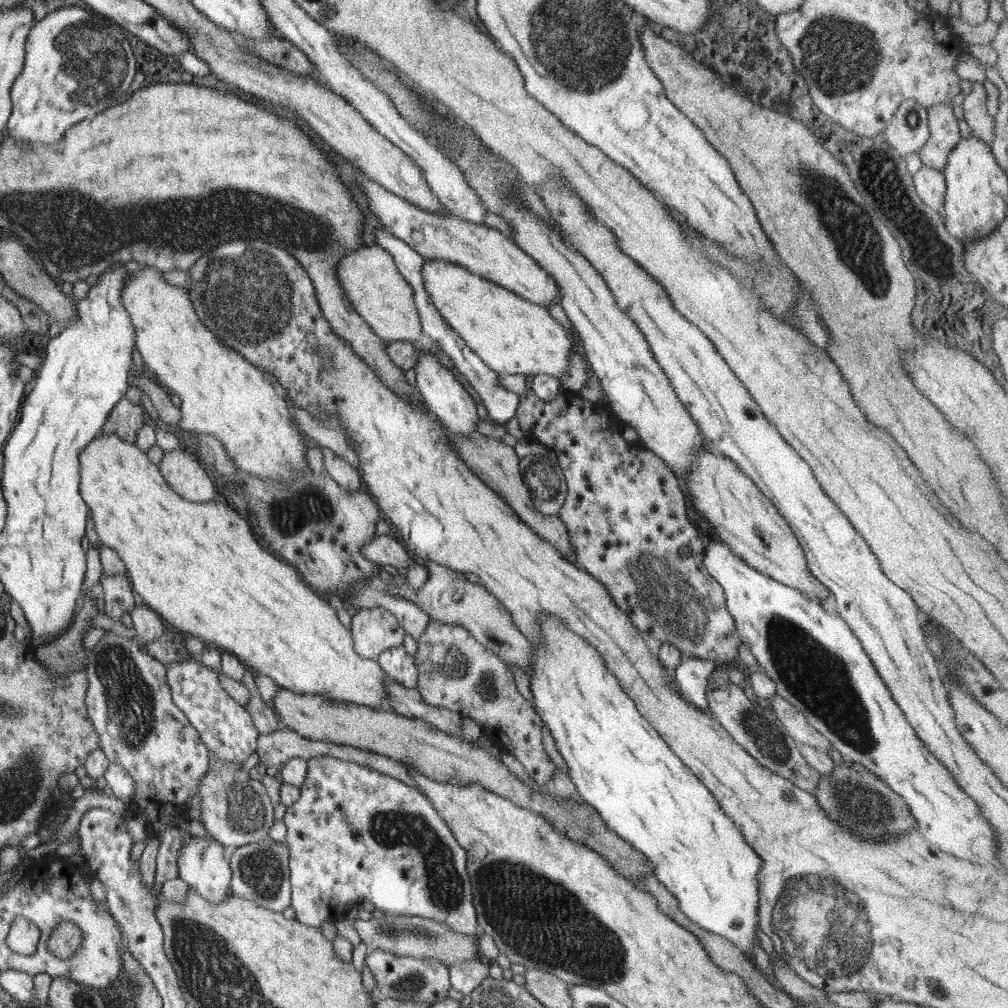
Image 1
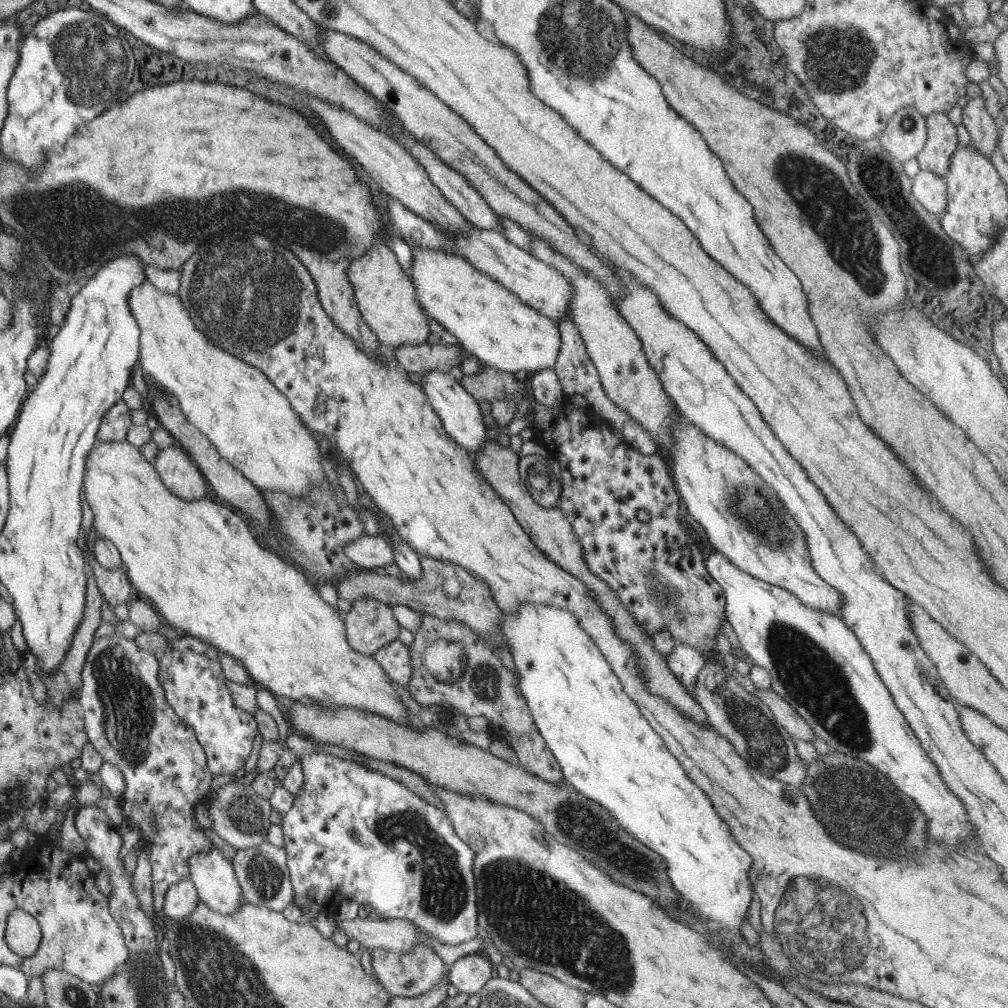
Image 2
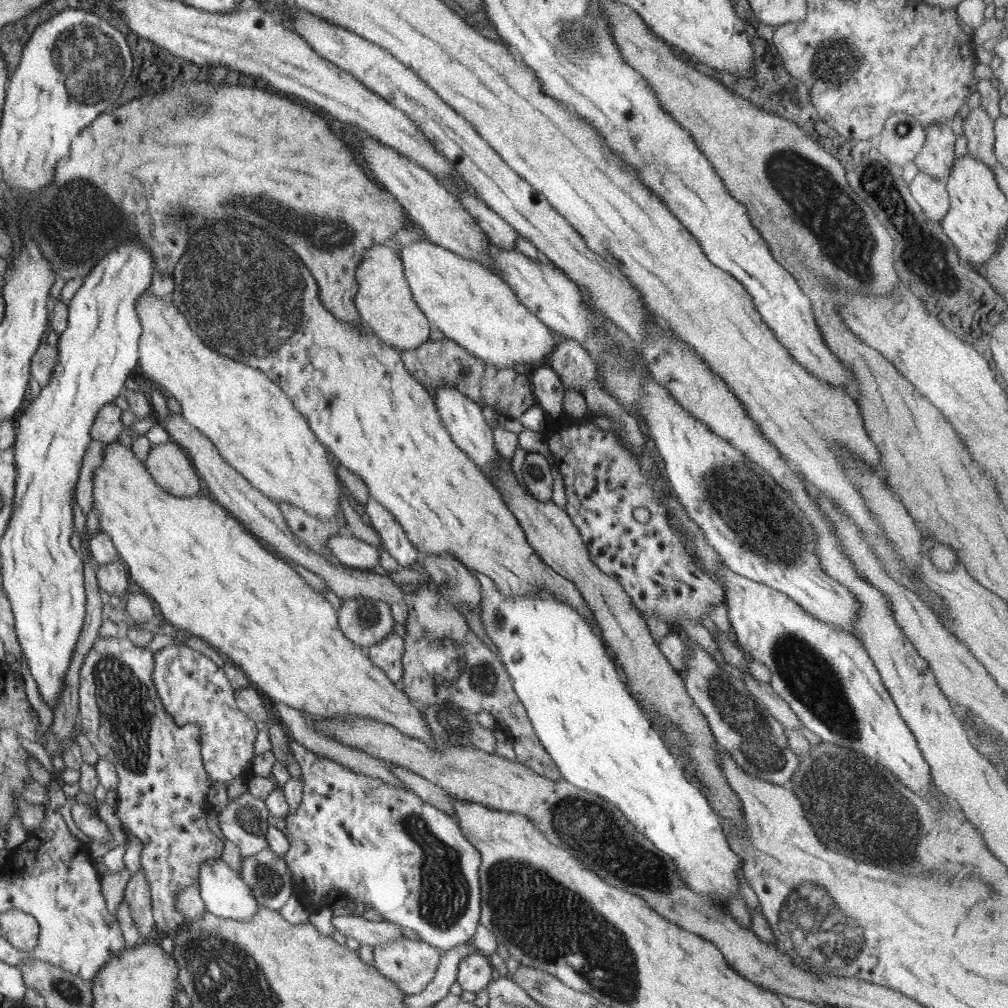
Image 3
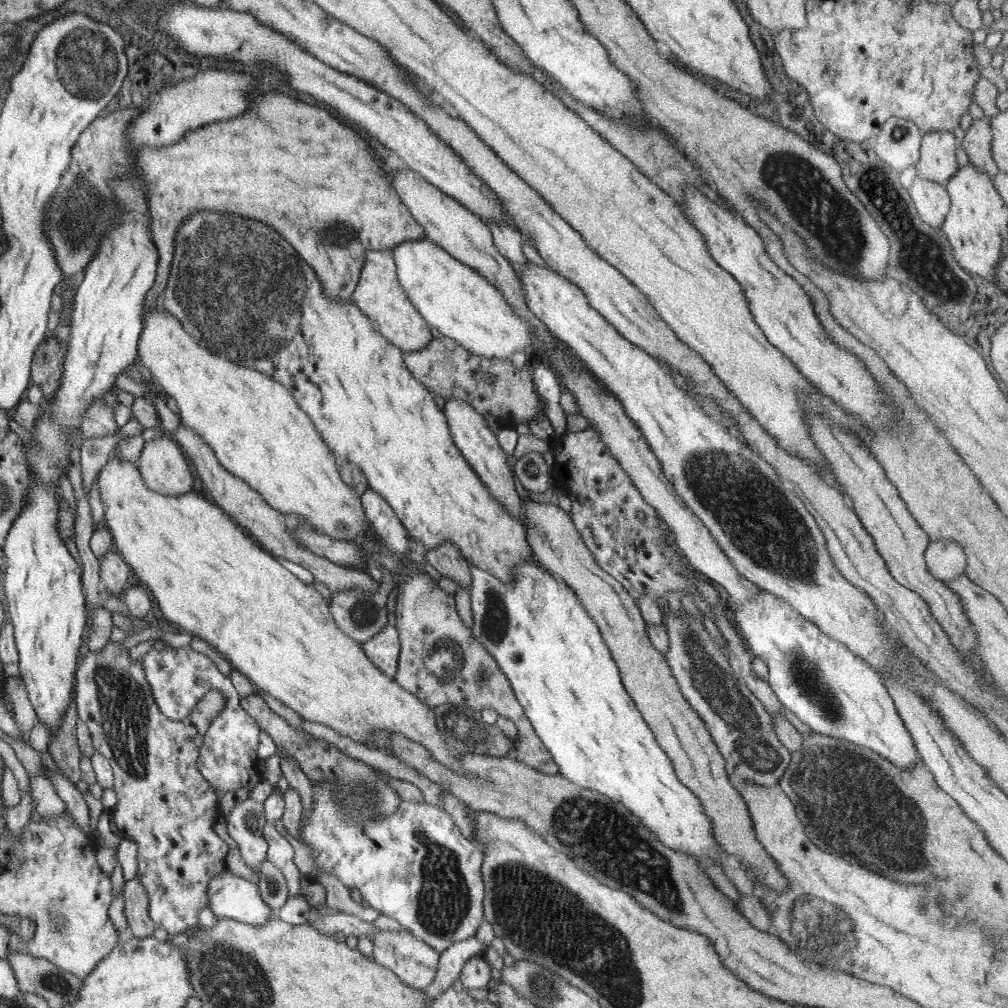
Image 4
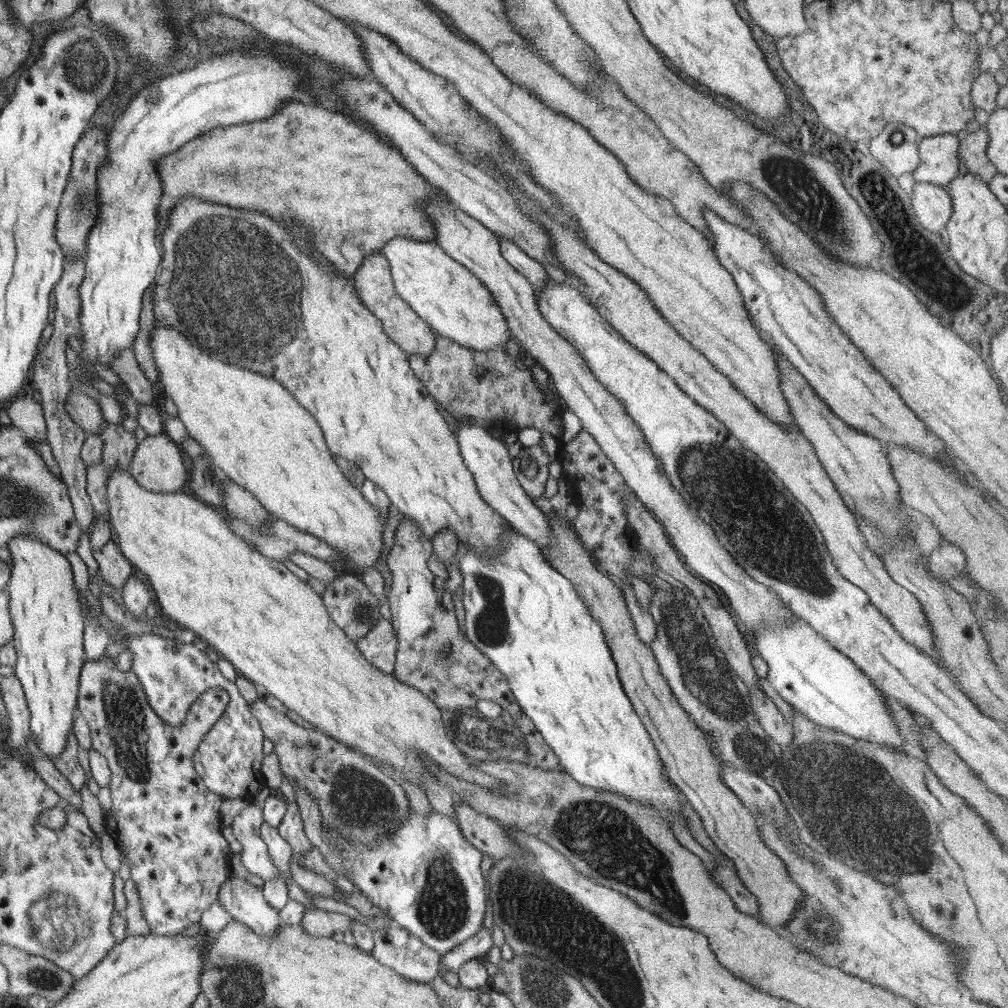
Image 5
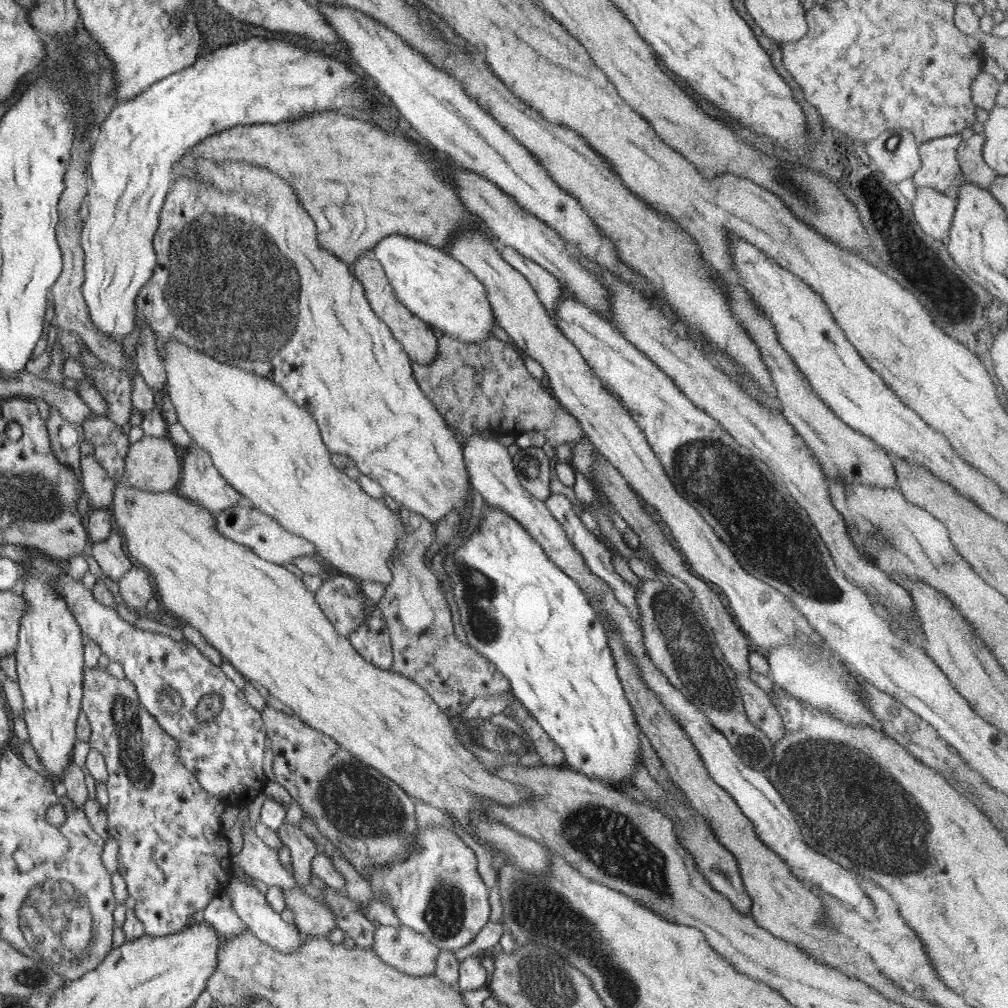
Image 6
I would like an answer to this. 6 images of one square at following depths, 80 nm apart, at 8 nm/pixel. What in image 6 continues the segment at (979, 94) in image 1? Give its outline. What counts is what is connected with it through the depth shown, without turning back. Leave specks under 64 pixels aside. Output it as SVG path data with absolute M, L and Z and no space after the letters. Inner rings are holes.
M983 132L974 133L970 138L962 140L957 148L957 159L966 182L974 183L982 190L990 190L992 181L998 174L984 160L984 143Z

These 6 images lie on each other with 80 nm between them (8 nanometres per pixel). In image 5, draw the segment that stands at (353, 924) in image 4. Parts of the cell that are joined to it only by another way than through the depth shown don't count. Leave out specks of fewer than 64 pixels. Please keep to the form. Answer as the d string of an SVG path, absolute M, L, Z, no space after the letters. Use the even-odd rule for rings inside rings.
M305 908L301 925L311 934L317 937L332 937L335 932L351 930L353 919L341 913L322 910L309 910Z

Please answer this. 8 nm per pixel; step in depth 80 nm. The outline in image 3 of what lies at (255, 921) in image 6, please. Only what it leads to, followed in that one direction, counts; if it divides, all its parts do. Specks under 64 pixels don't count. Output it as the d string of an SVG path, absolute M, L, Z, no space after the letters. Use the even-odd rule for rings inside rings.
M210 859L201 864L199 870L198 896L205 904L205 910L219 916L237 921L247 921L258 910L258 901L253 898L251 887L243 881L241 875L224 860Z

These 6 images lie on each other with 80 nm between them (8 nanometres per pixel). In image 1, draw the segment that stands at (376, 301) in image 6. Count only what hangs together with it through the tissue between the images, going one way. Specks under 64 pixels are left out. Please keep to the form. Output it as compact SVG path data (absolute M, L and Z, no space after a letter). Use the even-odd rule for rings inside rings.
M378 245L358 247L337 262L335 275L355 311L386 344L396 341L412 344L422 336L422 323L413 299L413 288L400 274L387 250Z

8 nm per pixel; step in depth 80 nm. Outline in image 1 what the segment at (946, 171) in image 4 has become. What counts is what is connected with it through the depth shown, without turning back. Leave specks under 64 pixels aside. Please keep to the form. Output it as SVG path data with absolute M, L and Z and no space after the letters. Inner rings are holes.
M945 104L931 106L927 116L930 136L919 150L919 157L924 165L942 171L950 151L961 139L958 120L953 114L953 107Z

